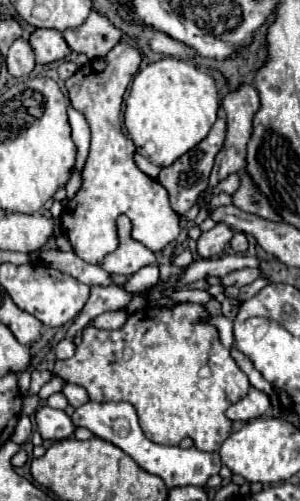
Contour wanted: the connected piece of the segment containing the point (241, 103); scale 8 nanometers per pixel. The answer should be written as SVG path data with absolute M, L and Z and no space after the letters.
M241 85L241 87L235 87L233 91L229 91L221 99L221 105L223 105L223 109L227 113L227 139L225 139L223 149L215 157L215 167L213 167L211 177L209 177L209 189L213 189L227 175L237 173L237 171L241 171L245 167L247 141L251 137L251 121L253 121L253 115L257 113L257 109L259 109L261 103L259 103L259 93L257 93L257 89L253 85Z

